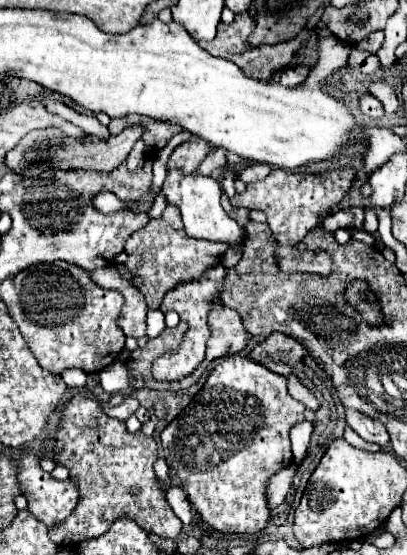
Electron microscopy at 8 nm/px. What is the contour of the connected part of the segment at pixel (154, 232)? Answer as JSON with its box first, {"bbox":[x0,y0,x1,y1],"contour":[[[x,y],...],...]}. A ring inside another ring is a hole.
{"bbox":[126,205,230,309],"contour":[[[168,205],[164,213],[156,219],[150,219],[150,223],[144,229],[134,231],[126,241],[126,253],[128,261],[126,267],[136,275],[140,281],[136,287],[142,291],[146,303],[150,309],[158,309],[160,301],[166,291],[174,289],[178,283],[198,281],[202,277],[204,269],[212,269],[222,261],[224,251],[230,245],[216,243],[216,241],[204,241],[204,239],[192,239],[182,229],[182,219],[176,205]]]}

